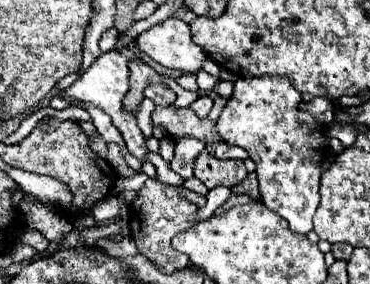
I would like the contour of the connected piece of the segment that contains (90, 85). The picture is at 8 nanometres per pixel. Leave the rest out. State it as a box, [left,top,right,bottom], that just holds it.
[65,50,149,160]

